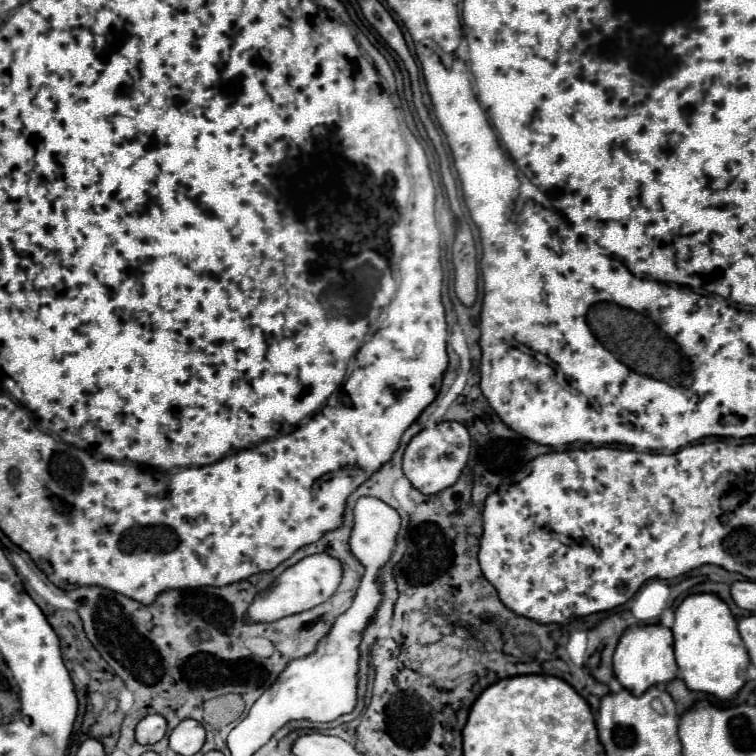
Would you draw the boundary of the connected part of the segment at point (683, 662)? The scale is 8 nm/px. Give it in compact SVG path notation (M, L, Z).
M692 593L676 609L672 633L676 663L688 689L714 695L714 699L722 703L730 701L746 683L746 667L750 657L728 605L714 593Z

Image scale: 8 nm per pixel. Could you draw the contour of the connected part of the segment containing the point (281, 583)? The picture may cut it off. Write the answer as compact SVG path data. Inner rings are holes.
M316 553L310 557L304 557L296 565L288 567L264 593L256 595L254 603L246 611L246 621L276 621L288 615L296 615L302 611L308 611L322 601L326 601L340 585L342 581L342 563L336 557L330 557L328 553Z

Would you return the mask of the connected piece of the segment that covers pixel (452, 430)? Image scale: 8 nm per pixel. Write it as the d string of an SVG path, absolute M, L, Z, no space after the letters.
M444 421L438 423L432 429L422 429L418 435L412 437L404 451L404 475L406 479L424 495L434 495L442 489L452 487L462 469L466 467L468 453L470 453L470 435L464 425L458 425L456 421Z

